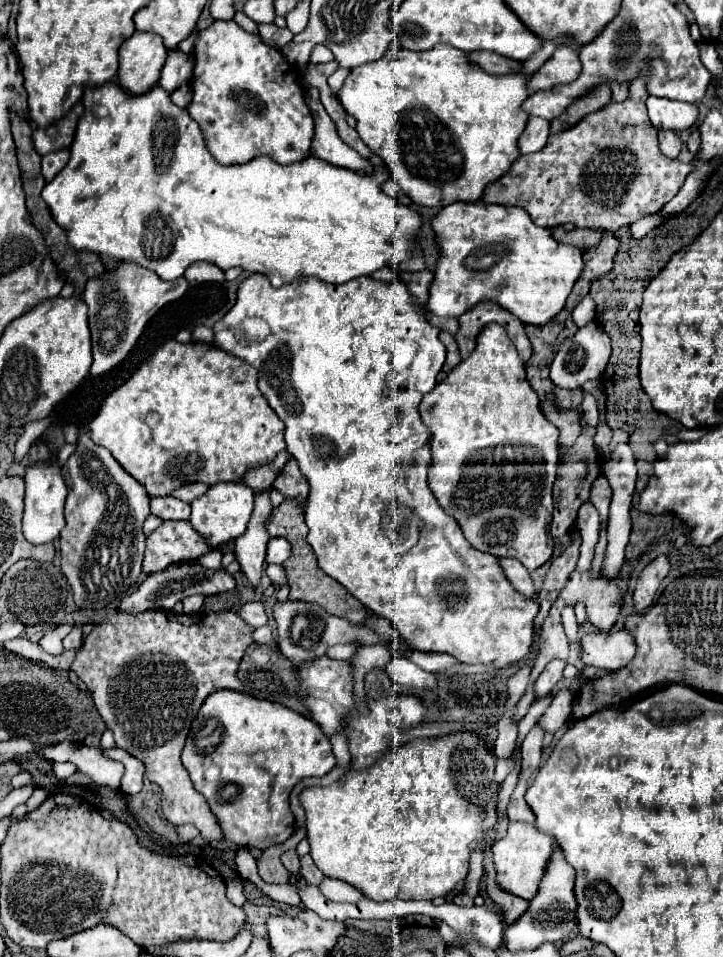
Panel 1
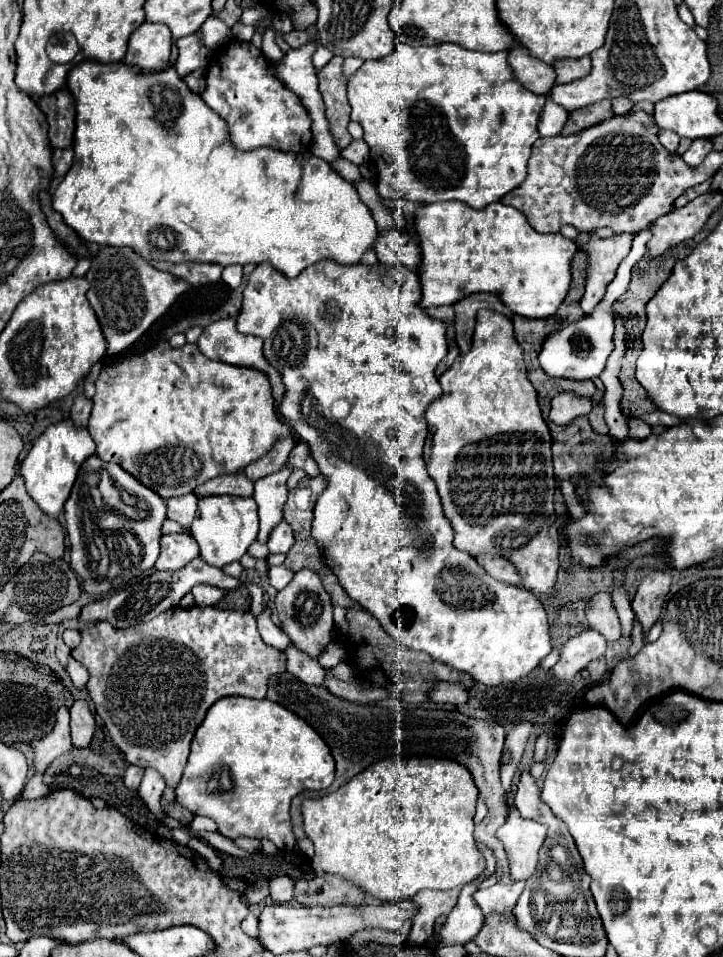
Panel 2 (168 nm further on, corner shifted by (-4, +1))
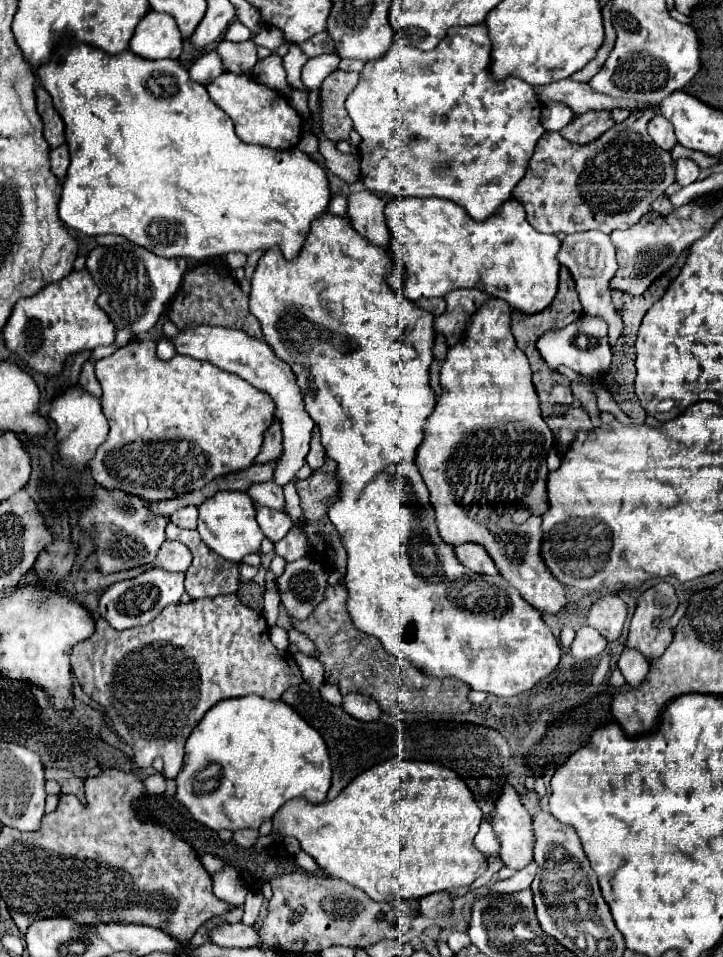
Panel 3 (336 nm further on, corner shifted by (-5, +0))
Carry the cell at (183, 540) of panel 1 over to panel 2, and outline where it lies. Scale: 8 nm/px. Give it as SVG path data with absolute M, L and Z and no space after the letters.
M191 533L163 535L161 555L155 563L155 571L177 571L195 557L199 557L199 547Z

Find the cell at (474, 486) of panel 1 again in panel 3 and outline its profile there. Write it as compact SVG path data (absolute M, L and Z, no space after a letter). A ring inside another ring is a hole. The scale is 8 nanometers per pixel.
M488 298L482 308L476 310L476 314L472 316L472 322L468 322L468 328L464 332L464 338L456 344L456 346L450 346L448 348L448 354L446 354L446 360L440 368L440 388L442 388L442 394L440 398L436 400L436 406L432 410L432 414L426 418L426 424L424 424L424 440L422 444L418 446L418 452L416 452L416 466L418 466L418 472L422 474L422 480L424 482L430 482L430 504L436 508L436 526L438 526L438 534L444 538L444 542L452 544L452 546L458 546L458 544L464 544L464 542L474 542L474 544L482 544L486 548L486 552L490 554L490 558L494 560L500 576L504 576L524 598L526 602L530 602L538 612L548 612L548 614L558 614L564 606L566 606L566 594L564 594L564 586L548 572L548 568L544 566L542 562L542 556L540 556L540 540L542 540L542 528L540 528L540 520L542 520L542 514L548 510L548 502L546 502L546 476L548 476L548 468L546 468L546 456L548 456L548 450L552 448L552 442L554 442L554 436L548 428L548 424L544 422L542 414L540 414L540 406L538 406L538 396L536 396L536 390L532 386L532 370L530 370L530 364L528 364L528 358L526 354L516 346L516 340L512 338L512 332L510 332L510 306L508 302L504 300L498 300L498 298ZM452 488L462 488L462 500L456 498L456 492ZM520 508L526 508L532 512L532 516L516 526L512 524L512 514Z

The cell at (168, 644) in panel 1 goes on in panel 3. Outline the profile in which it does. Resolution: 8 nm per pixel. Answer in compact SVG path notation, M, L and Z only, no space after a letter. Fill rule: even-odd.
M236 594L190 600L188 604L178 602L166 606L150 624L128 630L116 630L108 626L104 618L98 618L94 634L74 646L72 674L80 682L82 690L106 710L114 722L116 732L134 748L136 764L140 768L148 768L152 760L160 756L164 760L166 778L176 778L180 772L188 734L216 702L248 694L280 700L280 696L290 686L298 686L302 682L300 666L290 662L286 652L280 652L272 646L266 620L252 608L244 606ZM166 694L170 696L170 702L164 700Z

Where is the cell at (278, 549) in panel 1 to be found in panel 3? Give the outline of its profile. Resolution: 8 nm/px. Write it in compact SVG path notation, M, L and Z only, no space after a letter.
M256 504L256 520L258 520L264 536L270 538L272 542L278 542L280 538L284 538L288 534L288 530L294 526L294 522L288 518L288 514L266 508L266 506L258 506L258 504Z

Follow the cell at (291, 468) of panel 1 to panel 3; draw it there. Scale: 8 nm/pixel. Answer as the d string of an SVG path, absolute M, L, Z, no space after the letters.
M314 428L314 436L310 442L310 452L306 456L306 462L312 470L318 470L324 464L324 448L320 444L320 430L318 428Z

